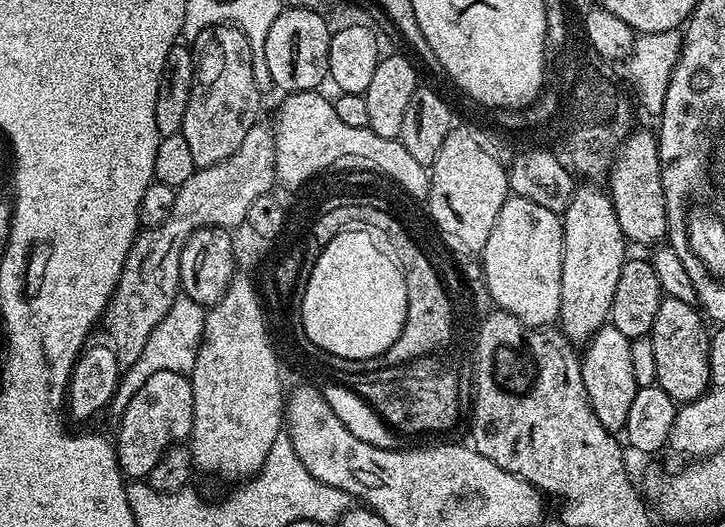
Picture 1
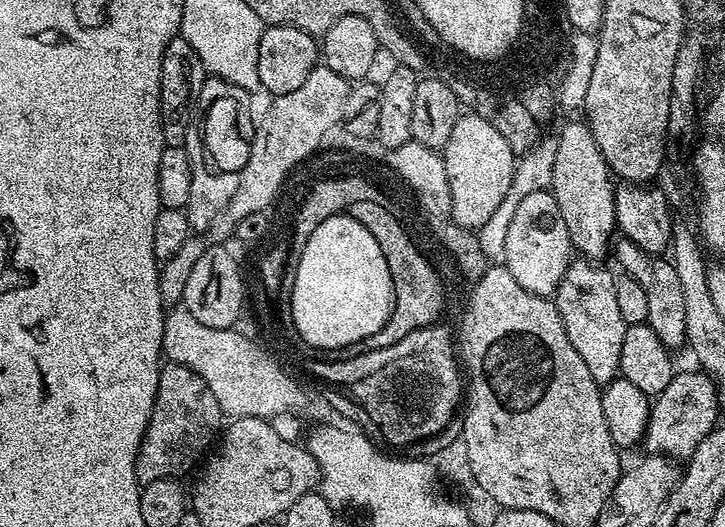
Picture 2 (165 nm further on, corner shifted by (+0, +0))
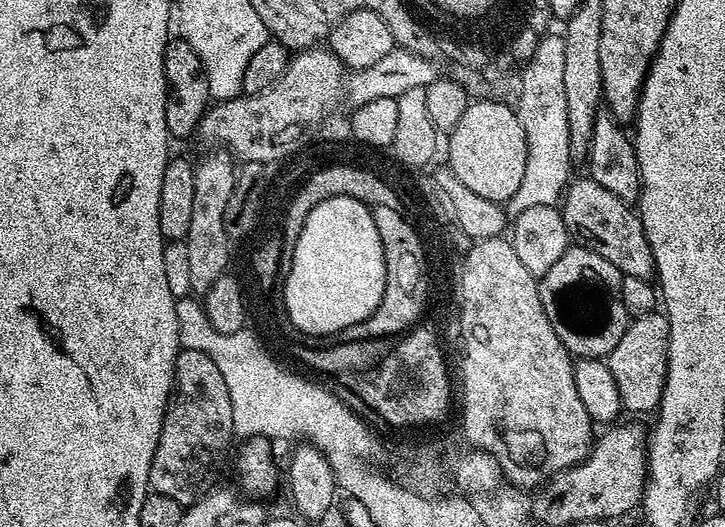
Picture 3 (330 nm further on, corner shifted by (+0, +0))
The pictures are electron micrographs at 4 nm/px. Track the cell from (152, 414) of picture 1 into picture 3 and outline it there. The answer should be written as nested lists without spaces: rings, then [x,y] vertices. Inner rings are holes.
[[[181,347],[176,355],[176,379],[172,385],[172,398],[168,401],[168,409],[162,422],[162,434],[158,434],[158,446],[154,450],[154,462],[150,462],[150,478],[148,486],[151,491],[166,494],[166,498],[174,498],[174,502],[185,506],[193,504],[202,496],[213,491],[216,475],[228,456],[228,447],[234,441],[234,414],[230,406],[230,390],[226,390],[226,382],[222,378],[218,366],[210,362],[202,350],[190,350]]]

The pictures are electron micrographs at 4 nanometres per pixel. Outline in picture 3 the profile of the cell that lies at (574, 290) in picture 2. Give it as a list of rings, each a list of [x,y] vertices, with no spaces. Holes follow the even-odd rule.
[[[569,246],[562,258],[558,258],[558,262],[554,262],[554,266],[550,266],[550,270],[546,270],[546,274],[539,277],[542,310],[546,310],[546,318],[550,318],[554,334],[558,334],[558,338],[568,347],[573,357],[606,358],[612,353],[614,346],[622,342],[622,334],[626,334],[630,317],[626,306],[622,306],[621,279],[619,270],[610,266],[606,258],[594,254],[594,250],[579,246]]]

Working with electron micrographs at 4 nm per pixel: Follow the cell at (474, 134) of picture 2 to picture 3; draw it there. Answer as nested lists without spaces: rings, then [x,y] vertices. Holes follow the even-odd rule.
[[[481,99],[471,101],[458,121],[458,126],[446,140],[446,163],[451,172],[462,181],[462,186],[474,190],[474,194],[482,194],[482,198],[490,198],[497,202],[507,202],[522,184],[522,176],[526,169],[526,131],[522,128],[517,109],[510,103],[503,104],[503,99]]]

